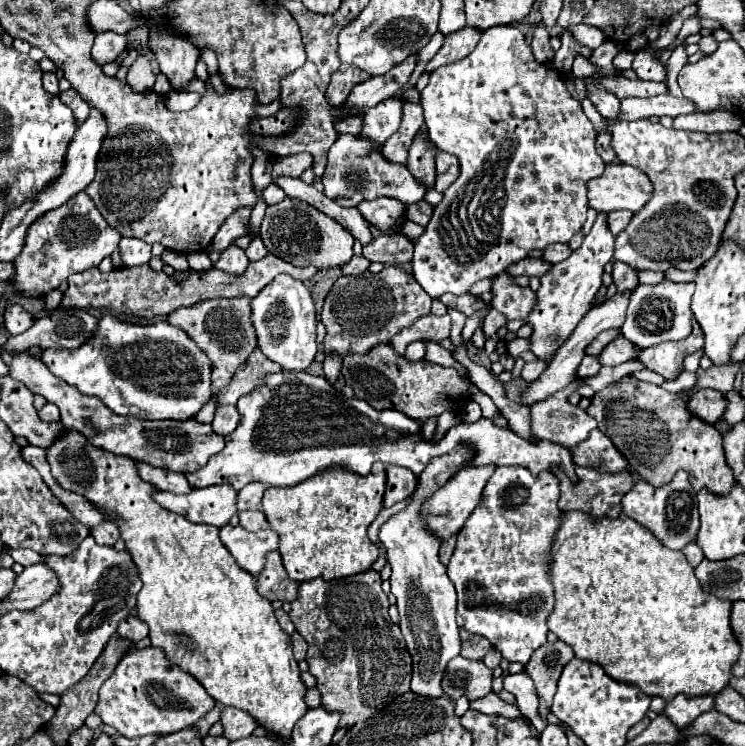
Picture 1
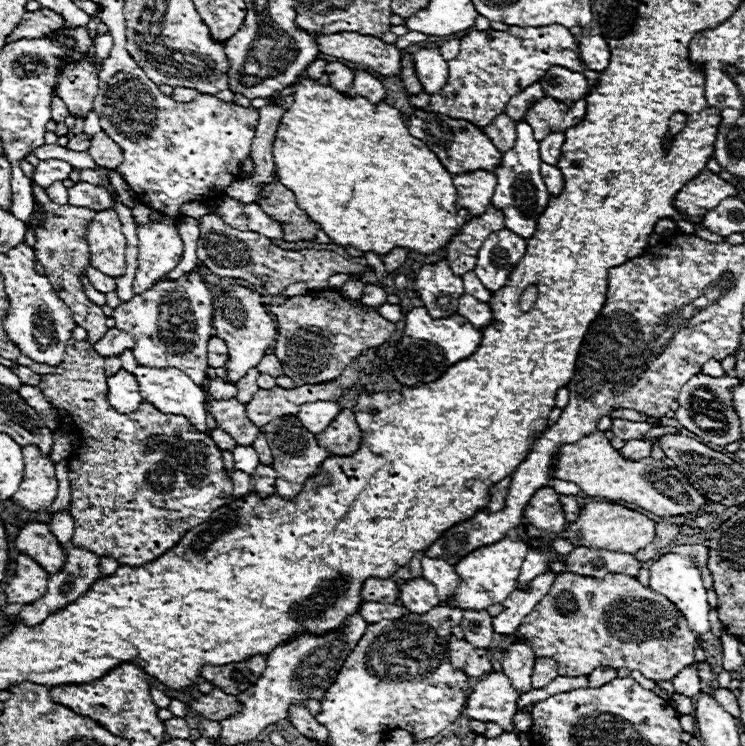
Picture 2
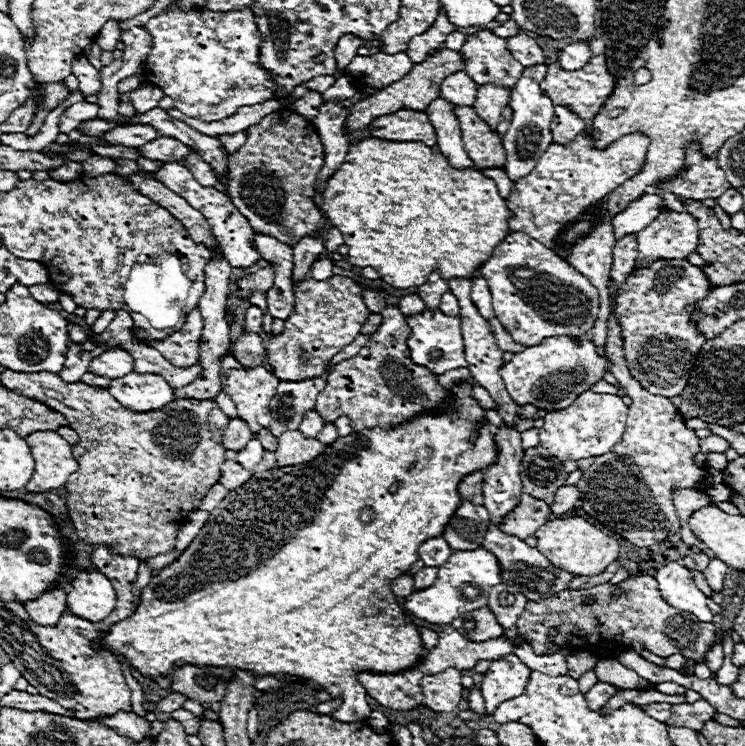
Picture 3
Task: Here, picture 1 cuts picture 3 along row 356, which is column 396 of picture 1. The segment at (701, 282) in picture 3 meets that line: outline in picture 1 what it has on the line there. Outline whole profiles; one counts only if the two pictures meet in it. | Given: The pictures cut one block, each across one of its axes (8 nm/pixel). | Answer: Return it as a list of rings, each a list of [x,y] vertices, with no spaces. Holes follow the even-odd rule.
[[[366,570],[354,576],[338,578],[326,582],[324,578],[314,578],[300,584],[298,598],[292,602],[290,618],[300,632],[300,636],[308,642],[306,662],[310,666],[312,676],[316,678],[316,688],[322,694],[322,706],[326,710],[342,712],[342,726],[354,726],[356,722],[366,720],[374,710],[382,710],[388,706],[398,694],[410,690],[412,680],[412,658],[402,642],[400,628],[388,616],[388,596],[380,588],[382,580],[376,570]]]

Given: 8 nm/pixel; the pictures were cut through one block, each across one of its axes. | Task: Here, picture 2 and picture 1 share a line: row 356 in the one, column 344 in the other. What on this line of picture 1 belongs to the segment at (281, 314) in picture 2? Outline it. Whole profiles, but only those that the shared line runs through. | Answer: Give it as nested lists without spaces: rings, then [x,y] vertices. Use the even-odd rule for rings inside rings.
[[[398,266],[382,268],[378,274],[364,272],[358,276],[342,276],[334,282],[322,308],[322,324],[328,332],[324,352],[336,352],[340,356],[366,354],[366,350],[372,350],[376,344],[390,342],[400,328],[426,316],[430,302],[432,298],[418,286],[414,276]]]

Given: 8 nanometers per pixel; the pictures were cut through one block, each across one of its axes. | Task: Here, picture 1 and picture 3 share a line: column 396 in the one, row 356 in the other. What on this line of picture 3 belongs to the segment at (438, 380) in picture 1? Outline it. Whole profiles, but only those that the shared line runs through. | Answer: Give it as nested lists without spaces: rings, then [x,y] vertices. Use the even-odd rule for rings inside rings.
[[[398,308],[382,310],[382,324],[376,336],[370,338],[374,344],[366,344],[354,358],[338,364],[326,388],[318,394],[316,412],[322,416],[324,424],[348,416],[352,432],[364,428],[384,428],[390,430],[398,424],[408,422],[420,414],[430,414],[438,408],[444,408],[450,400],[450,390],[438,384],[438,376],[418,368],[410,360],[410,350],[406,340],[410,336],[410,326],[406,324],[404,314]]]

